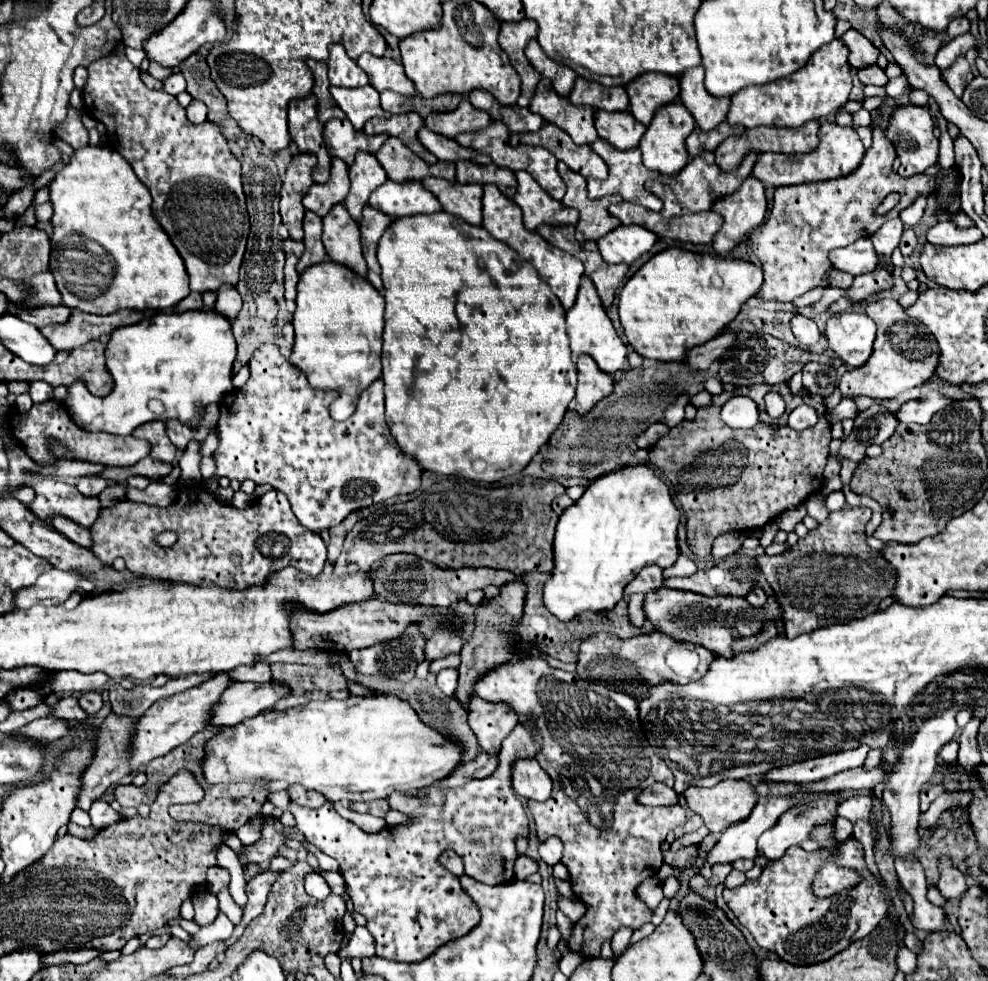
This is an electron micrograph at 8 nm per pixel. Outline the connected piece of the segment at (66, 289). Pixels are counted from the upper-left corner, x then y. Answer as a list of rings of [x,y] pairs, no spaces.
[[[86,146],[80,150],[74,150],[74,154],[70,156],[70,162],[66,164],[66,168],[62,172],[58,172],[52,182],[48,184],[50,190],[50,202],[54,208],[54,216],[52,216],[52,236],[50,236],[50,244],[52,244],[52,254],[50,254],[50,272],[56,278],[56,286],[58,292],[62,294],[62,304],[68,308],[76,308],[80,312],[88,312],[88,314],[98,314],[98,316],[106,316],[112,312],[118,312],[120,308],[128,308],[128,310],[170,310],[174,308],[180,300],[184,300],[190,294],[188,288],[188,274],[184,268],[184,262],[180,258],[180,254],[176,252],[174,244],[170,242],[168,234],[160,228],[160,224],[154,220],[152,212],[150,212],[150,204],[152,204],[152,196],[148,192],[148,188],[136,178],[132,166],[112,148],[98,148],[98,146]]]

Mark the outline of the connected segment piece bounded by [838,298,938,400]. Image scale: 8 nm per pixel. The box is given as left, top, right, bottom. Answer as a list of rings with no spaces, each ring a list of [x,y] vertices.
[[[876,298],[866,306],[866,314],[876,320],[878,332],[874,342],[874,352],[870,360],[856,370],[848,370],[840,378],[840,392],[846,398],[856,396],[870,396],[870,398],[896,398],[898,394],[924,384],[932,378],[936,364],[938,364],[938,344],[934,336],[926,330],[926,326],[918,324],[918,320],[910,320],[904,310],[894,304],[888,304],[888,318],[886,318],[886,302],[896,302],[894,298]]]

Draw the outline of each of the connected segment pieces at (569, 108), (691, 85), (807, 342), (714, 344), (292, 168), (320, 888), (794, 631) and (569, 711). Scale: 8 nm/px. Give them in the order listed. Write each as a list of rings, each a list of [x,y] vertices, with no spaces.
[[[544,78],[536,86],[536,92],[530,100],[530,110],[540,114],[546,122],[552,122],[568,132],[576,144],[590,144],[598,138],[592,108],[570,104],[570,100],[558,96],[552,84],[548,84],[548,80]]]
[[[690,68],[680,76],[680,102],[694,116],[700,130],[712,130],[726,120],[730,100],[716,100],[704,88],[704,68]]]
[[[802,314],[792,318],[792,332],[794,332],[796,340],[804,346],[812,346],[820,338],[820,332],[818,332],[818,326],[814,324],[814,320],[810,320],[808,316],[802,316]]]
[[[722,334],[718,338],[712,338],[710,342],[704,342],[692,350],[688,350],[688,356],[684,358],[684,364],[690,370],[706,370],[714,360],[718,360],[724,350],[734,342],[734,334]]]
[[[296,154],[292,162],[288,164],[286,178],[280,188],[280,214],[282,214],[282,224],[288,226],[290,238],[292,240],[302,240],[304,230],[302,230],[302,220],[306,208],[302,206],[302,198],[312,186],[312,168],[316,166],[316,156],[312,154]]]
[[[308,874],[304,878],[304,886],[306,886],[306,892],[318,900],[324,900],[328,894],[330,894],[330,888],[326,884],[326,880],[320,876],[320,874]]]
[[[846,504],[842,510],[830,512],[816,530],[810,530],[808,536],[800,538],[786,554],[762,554],[756,558],[784,612],[782,618],[788,638],[830,624],[828,614],[844,614],[848,620],[864,618],[866,614],[876,612],[878,604],[892,594],[896,572],[892,572],[892,566],[880,552],[866,544],[864,528],[870,518],[870,508]]]
[[[520,658],[516,662],[508,662],[508,664],[502,664],[502,666],[496,666],[494,670],[488,670],[476,684],[474,684],[474,694],[488,700],[488,702],[508,702],[520,716],[520,722],[530,726],[530,728],[536,728],[540,730],[542,734],[542,750],[540,754],[536,756],[538,764],[544,768],[544,772],[552,778],[554,782],[554,790],[552,790],[552,798],[548,802],[530,802],[528,804],[528,810],[534,818],[534,824],[536,824],[536,836],[540,842],[544,842],[546,838],[550,836],[558,836],[562,842],[564,842],[564,856],[562,856],[562,864],[568,868],[570,872],[570,884],[572,884],[572,890],[574,894],[578,896],[578,900],[582,900],[586,904],[586,914],[572,926],[572,936],[568,938],[568,948],[584,958],[594,958],[600,954],[600,946],[604,940],[610,940],[614,936],[614,932],[622,926],[630,926],[630,928],[640,928],[642,924],[650,922],[652,918],[652,910],[638,898],[636,894],[636,888],[642,880],[646,880],[648,876],[654,876],[660,866],[662,866],[662,842],[666,842],[666,836],[672,828],[676,826],[684,826],[684,822],[687,821],[686,809],[677,804],[673,806],[659,806],[659,807],[650,807],[650,806],[640,806],[636,796],[648,788],[652,782],[664,782],[668,786],[674,786],[674,776],[670,772],[670,768],[664,764],[664,760],[660,760],[652,746],[648,744],[646,736],[644,736],[644,730],[640,726],[640,720],[638,720],[638,706],[636,706],[636,700],[624,692],[618,692],[618,690],[612,690],[612,688],[606,688],[606,686],[600,686],[600,690],[596,692],[592,686],[588,686],[586,682],[582,682],[578,678],[578,674],[574,672],[564,672],[564,670],[556,670],[556,668],[550,668],[544,660],[540,658]]]

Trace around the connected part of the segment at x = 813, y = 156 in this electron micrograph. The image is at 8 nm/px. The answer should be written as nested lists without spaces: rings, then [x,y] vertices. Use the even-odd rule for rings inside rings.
[[[826,122],[820,126],[820,144],[816,146],[814,152],[808,154],[780,154],[780,152],[762,152],[756,160],[756,166],[752,174],[778,188],[778,186],[792,186],[792,184],[804,184],[804,182],[822,182],[822,180],[832,180],[840,176],[848,176],[858,164],[862,162],[864,156],[864,146],[854,132],[854,128],[848,126],[838,126],[832,122]]]

